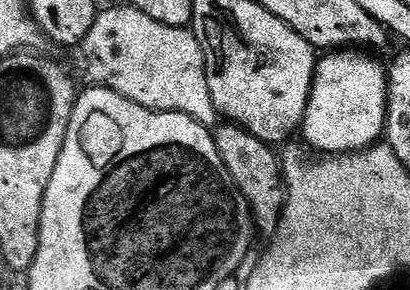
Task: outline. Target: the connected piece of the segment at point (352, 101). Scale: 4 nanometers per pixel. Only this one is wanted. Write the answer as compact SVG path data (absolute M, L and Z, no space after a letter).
M332 50L316 61L316 73L312 79L312 93L306 106L302 125L303 143L320 154L347 154L362 152L377 143L385 135L388 118L388 78L385 65L371 60L364 50Z

